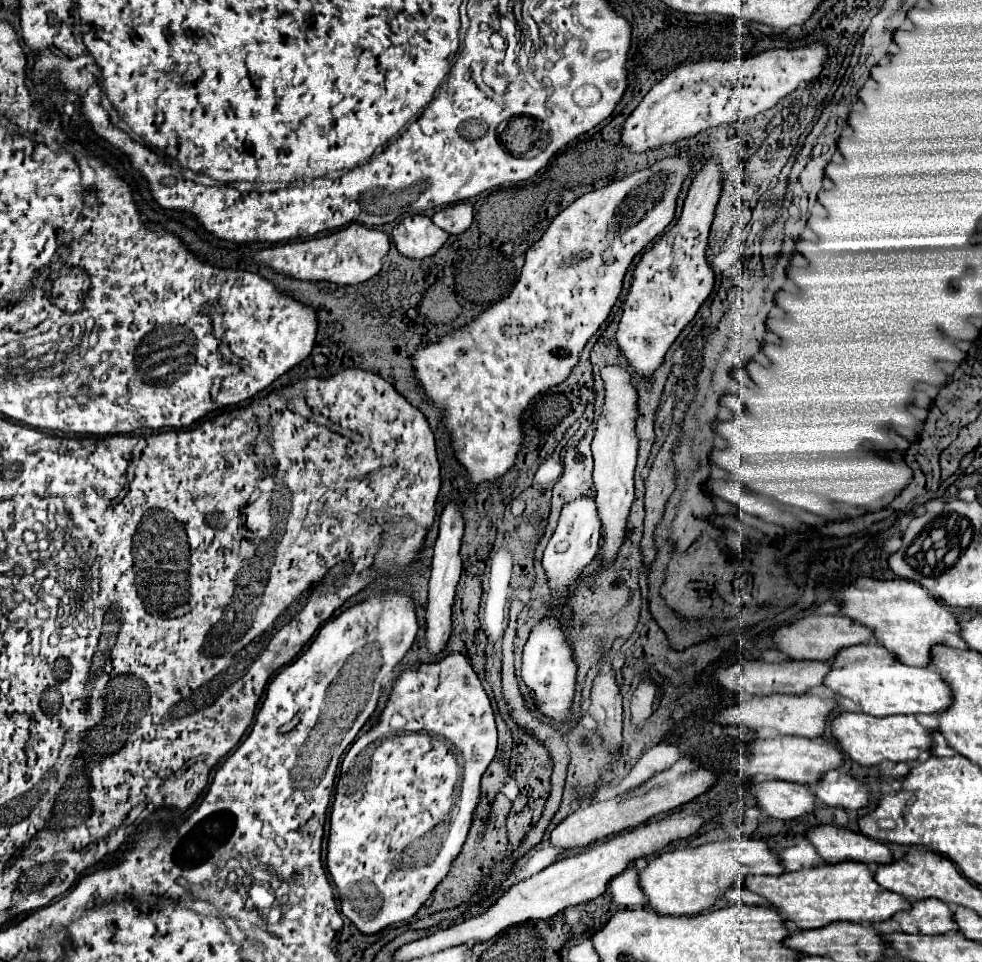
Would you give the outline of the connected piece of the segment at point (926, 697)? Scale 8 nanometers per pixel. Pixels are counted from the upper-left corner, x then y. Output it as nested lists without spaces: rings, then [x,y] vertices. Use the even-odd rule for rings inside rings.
[[[856,644],[836,652],[830,662],[830,672],[824,678],[838,696],[846,696],[858,704],[864,714],[872,716],[896,716],[896,714],[938,714],[952,702],[948,684],[932,668],[914,668],[900,664],[880,644]]]

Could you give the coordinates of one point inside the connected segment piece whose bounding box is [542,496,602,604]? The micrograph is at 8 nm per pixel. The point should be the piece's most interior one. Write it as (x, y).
(575, 542)

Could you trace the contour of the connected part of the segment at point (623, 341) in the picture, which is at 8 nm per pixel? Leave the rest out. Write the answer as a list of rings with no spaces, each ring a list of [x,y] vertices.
[[[718,156],[708,160],[696,174],[690,192],[684,200],[678,222],[668,228],[662,238],[642,254],[634,268],[632,284],[624,300],[624,312],[618,322],[616,344],[634,370],[634,378],[648,378],[662,364],[670,344],[682,328],[696,316],[702,302],[714,288],[714,272],[706,260],[706,240],[714,220],[714,208],[720,196],[720,166]]]

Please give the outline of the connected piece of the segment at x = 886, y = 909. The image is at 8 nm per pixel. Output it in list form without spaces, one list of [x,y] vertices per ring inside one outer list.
[[[860,862],[820,864],[814,868],[802,868],[796,872],[784,872],[780,876],[746,876],[744,886],[750,892],[764,896],[780,914],[786,914],[800,930],[820,928],[828,922],[882,922],[898,910],[906,910],[910,902],[890,890],[876,884],[874,874]]]

